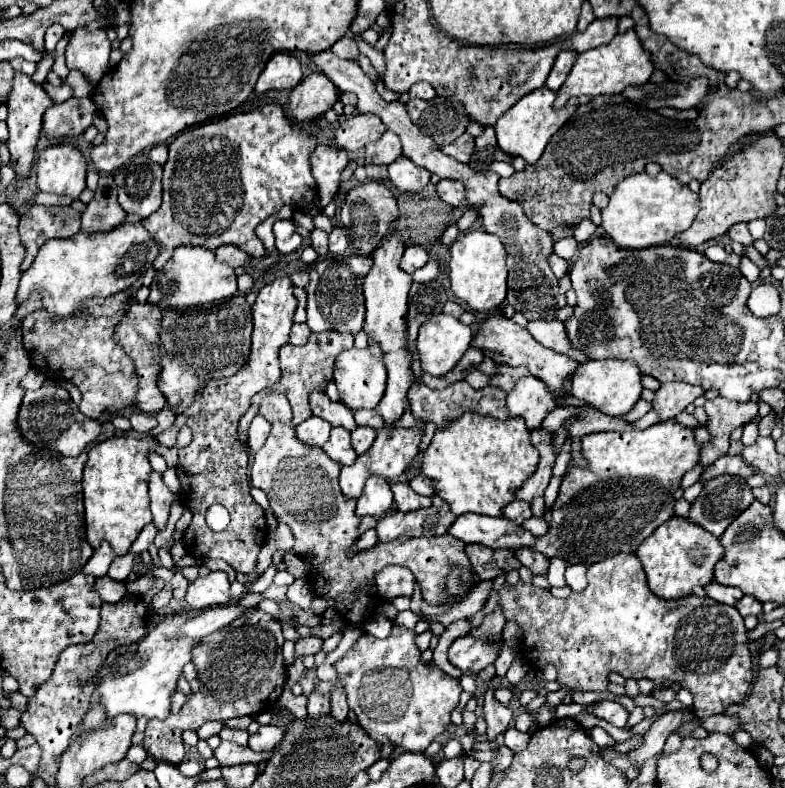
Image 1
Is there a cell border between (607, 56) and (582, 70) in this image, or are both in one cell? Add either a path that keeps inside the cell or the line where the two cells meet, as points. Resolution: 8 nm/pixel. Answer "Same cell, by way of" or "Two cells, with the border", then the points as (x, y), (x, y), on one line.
Same cell, by way of (595, 66)

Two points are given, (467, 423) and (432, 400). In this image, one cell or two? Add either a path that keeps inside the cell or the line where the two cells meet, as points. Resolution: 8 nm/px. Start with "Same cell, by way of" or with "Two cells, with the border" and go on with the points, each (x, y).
Two cells, with the border (438, 428), (451, 424), (451, 421), (456, 421), (463, 413), (468, 412), (494, 417), (498, 420), (505, 420), (510, 416)

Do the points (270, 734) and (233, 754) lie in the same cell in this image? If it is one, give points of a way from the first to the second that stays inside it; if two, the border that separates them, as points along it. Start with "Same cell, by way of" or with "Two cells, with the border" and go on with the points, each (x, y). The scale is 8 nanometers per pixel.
Two cells, with the border (248, 746), (251, 749), (253, 749), (253, 751), (256, 752), (273, 750), (274, 748), (276, 748)

